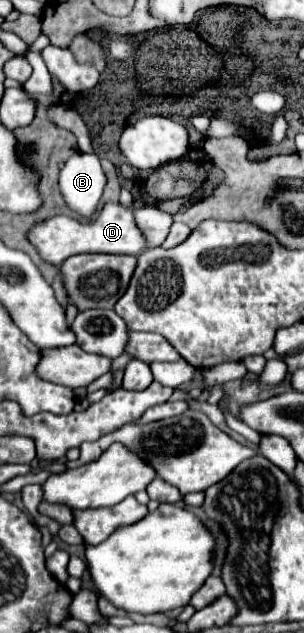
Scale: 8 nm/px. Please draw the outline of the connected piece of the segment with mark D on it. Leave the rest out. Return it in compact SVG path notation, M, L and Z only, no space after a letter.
M119 202L105 204L99 216L91 222L79 222L67 216L51 216L27 230L27 240L37 248L41 260L59 266L65 258L82 253L141 254L145 250L145 238L133 222L133 212Z

